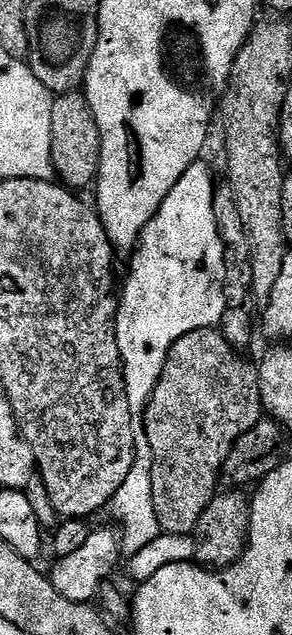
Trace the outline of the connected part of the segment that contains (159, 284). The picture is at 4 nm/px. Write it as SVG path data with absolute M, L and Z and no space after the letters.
M196 163L189 167L189 171L185 171L185 175L181 175L181 179L177 179L177 187L173 187L173 191L169 191L169 195L165 199L165 203L161 203L161 207L157 211L157 215L145 227L141 238L141 244L134 250L135 258L131 261L131 274L127 277L127 282L122 282L121 296L117 301L117 312L115 315L115 338L117 339L117 347L119 348L119 357L123 360L123 378L125 379L125 391L129 395L129 411L137 418L133 423L133 435L135 436L135 458L133 459L133 467L129 467L129 475L125 475L125 483L121 483L121 487L115 492L115 497L109 503L110 508L115 508L115 517L123 524L121 528L121 549L124 554L132 555L141 551L153 540L157 539L161 534L159 524L157 523L157 511L153 511L153 447L149 447L149 435L143 430L143 422L139 420L147 409L149 399L153 395L153 391L157 387L157 383L161 379L161 371L165 367L165 359L169 355L169 351L173 347L173 343L177 343L177 339L181 339L181 335L189 335L198 329L214 329L218 326L219 320L223 317L225 311L225 299L223 298L223 283L220 278L225 271L225 263L223 262L223 244L217 235L217 227L213 219L213 195L215 194L216 180L211 179L211 169L204 163Z

